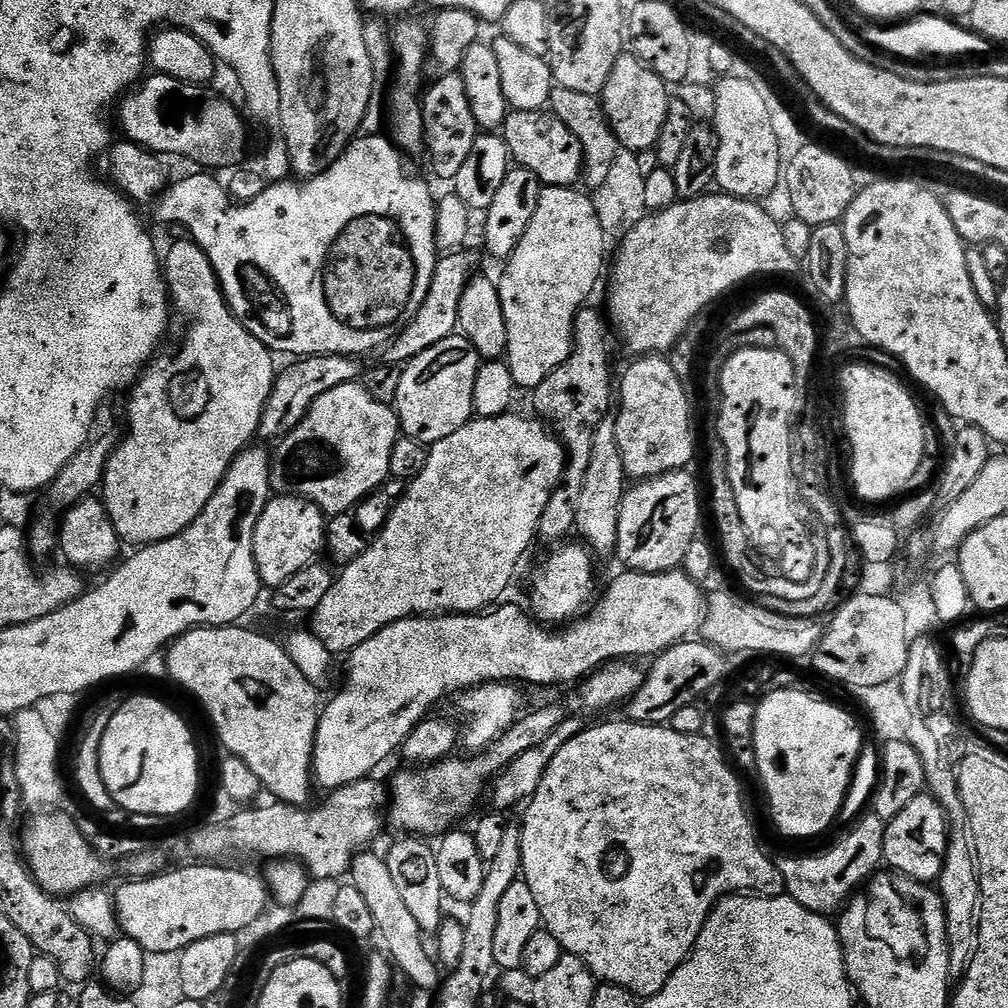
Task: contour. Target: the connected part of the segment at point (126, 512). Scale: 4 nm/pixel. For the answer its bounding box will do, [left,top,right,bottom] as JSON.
[102,238,278,546]

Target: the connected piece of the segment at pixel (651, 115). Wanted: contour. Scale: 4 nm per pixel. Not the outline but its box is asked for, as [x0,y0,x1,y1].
[602,54,670,154]

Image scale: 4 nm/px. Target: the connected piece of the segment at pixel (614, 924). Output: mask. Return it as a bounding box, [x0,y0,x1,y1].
[520,718,784,998]

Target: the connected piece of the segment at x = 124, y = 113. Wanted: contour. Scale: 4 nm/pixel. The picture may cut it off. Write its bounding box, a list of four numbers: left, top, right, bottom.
[118,74,248,170]

